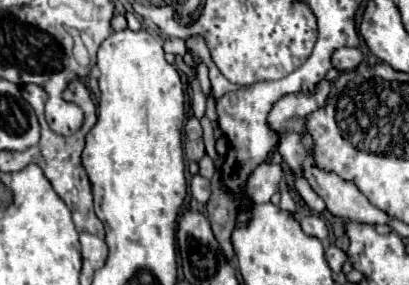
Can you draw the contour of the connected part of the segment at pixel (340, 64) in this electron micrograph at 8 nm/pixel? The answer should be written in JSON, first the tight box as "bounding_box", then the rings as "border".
{"bounding_box":[332,48,362,72],"border":[[[338,48],[332,56],[332,66],[338,72],[346,72],[346,70],[354,70],[360,62],[362,62],[362,52],[358,48]]]}

